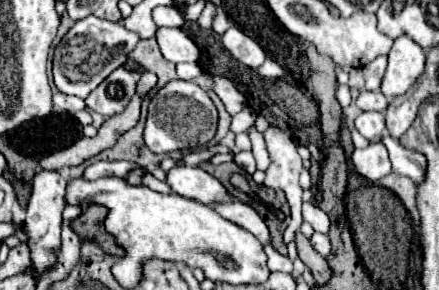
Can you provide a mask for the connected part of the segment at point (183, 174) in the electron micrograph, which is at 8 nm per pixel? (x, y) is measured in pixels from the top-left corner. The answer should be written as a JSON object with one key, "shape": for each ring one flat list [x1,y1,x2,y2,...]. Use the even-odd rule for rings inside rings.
{"shape":[[174,166,168,172,166,184,174,194,196,200,204,206,216,206,230,200,230,194,222,186,222,182,198,166]]}

